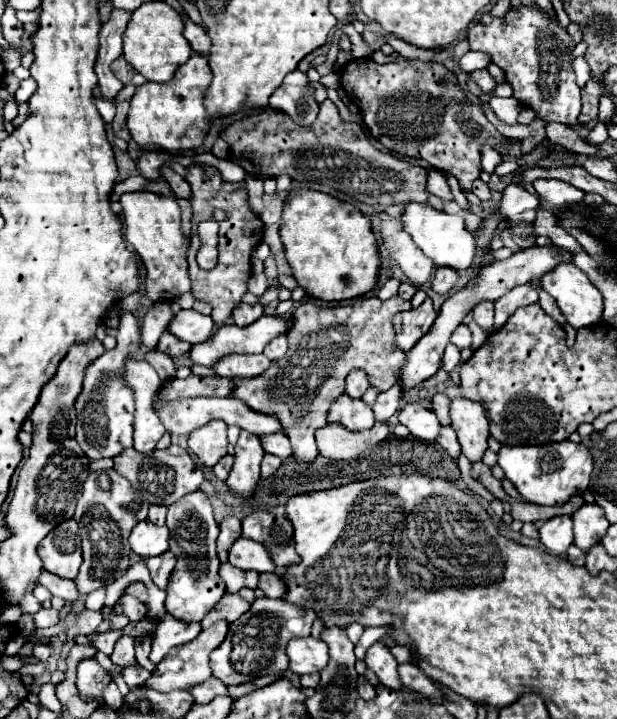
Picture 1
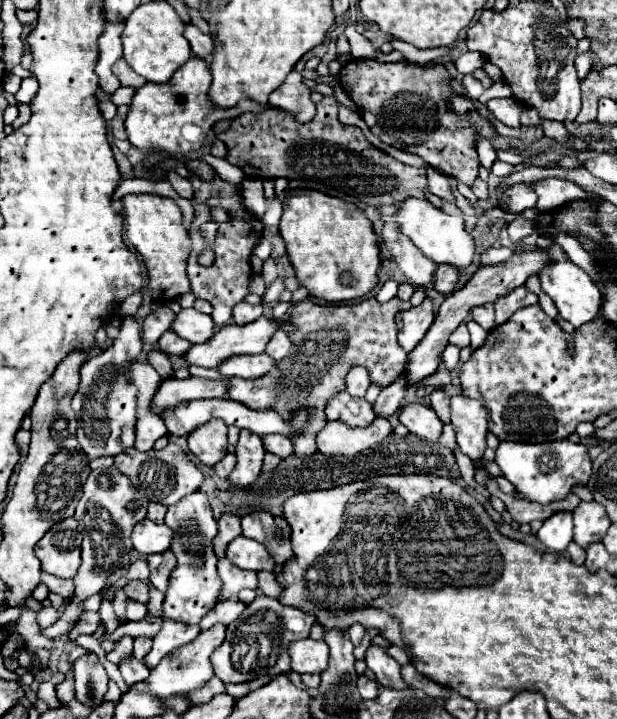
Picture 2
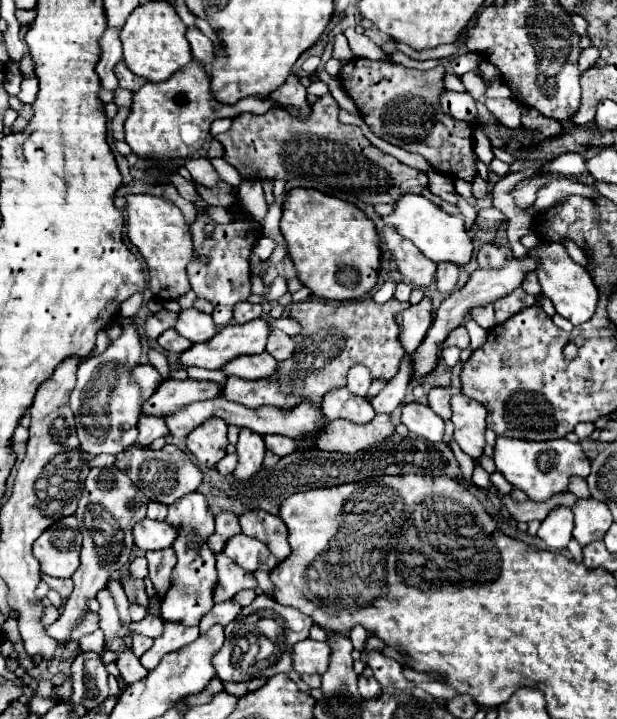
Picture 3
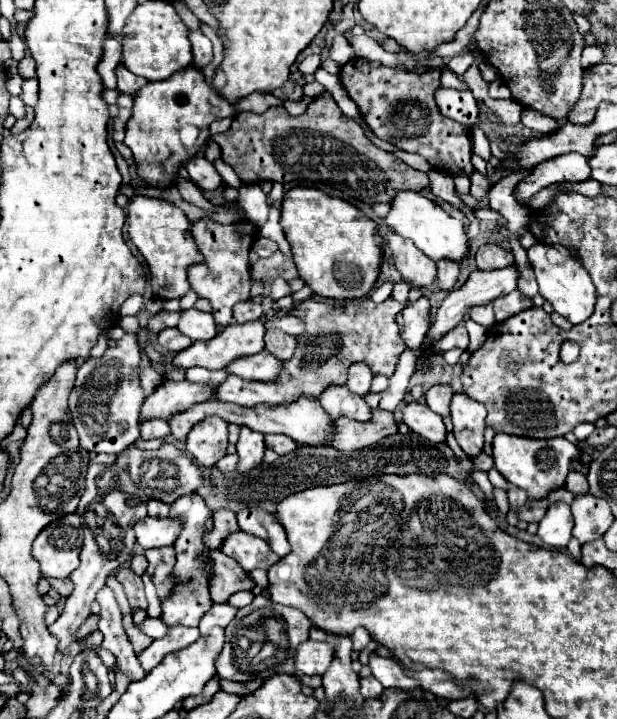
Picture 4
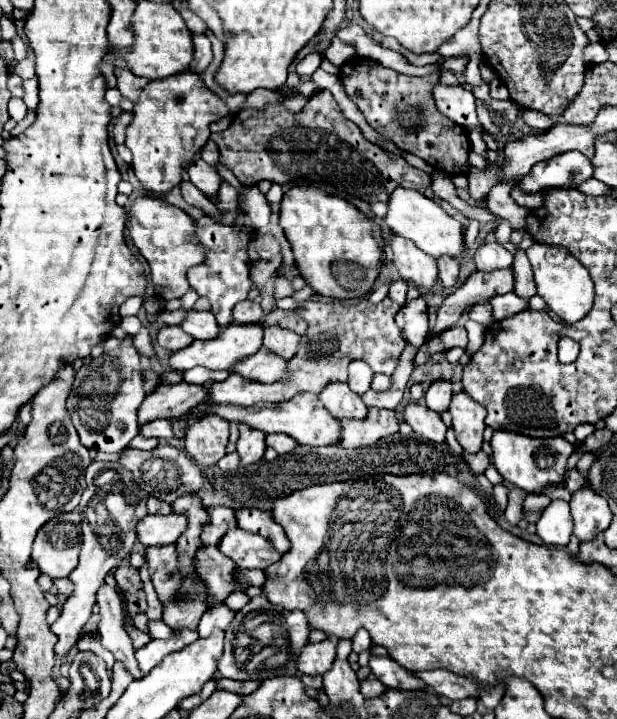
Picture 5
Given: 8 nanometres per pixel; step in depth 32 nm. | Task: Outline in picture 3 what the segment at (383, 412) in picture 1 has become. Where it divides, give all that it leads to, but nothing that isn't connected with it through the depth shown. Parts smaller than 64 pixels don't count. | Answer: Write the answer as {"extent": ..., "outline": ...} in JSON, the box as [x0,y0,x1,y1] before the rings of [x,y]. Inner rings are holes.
{"extent":[368,354,414,414],"outline":[[[404,354],[404,360],[400,362],[400,368],[398,368],[394,380],[388,382],[386,388],[378,396],[368,400],[376,412],[392,414],[402,404],[408,382],[412,378],[412,370],[414,370],[414,358],[412,358],[412,354]]]}

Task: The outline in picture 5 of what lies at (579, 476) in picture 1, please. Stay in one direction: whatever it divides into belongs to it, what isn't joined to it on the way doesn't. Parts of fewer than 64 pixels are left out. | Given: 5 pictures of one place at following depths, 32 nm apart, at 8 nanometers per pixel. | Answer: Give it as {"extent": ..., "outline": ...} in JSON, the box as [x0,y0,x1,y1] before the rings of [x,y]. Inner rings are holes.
{"extent":[492,432,576,492],"outline":[[[494,432],[492,440],[492,462],[502,478],[526,492],[540,492],[546,484],[558,484],[566,470],[568,456],[576,450],[564,438],[532,438],[520,436],[518,432]]]}

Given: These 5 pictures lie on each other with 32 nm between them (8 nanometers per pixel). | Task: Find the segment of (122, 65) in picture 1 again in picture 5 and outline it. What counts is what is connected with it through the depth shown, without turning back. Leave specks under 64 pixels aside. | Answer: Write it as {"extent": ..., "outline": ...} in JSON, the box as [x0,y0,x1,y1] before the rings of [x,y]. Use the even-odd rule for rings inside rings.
{"extent":[114,70,150,102],"outline":[[[116,70],[114,74],[116,74],[116,78],[118,78],[116,88],[120,90],[120,94],[122,94],[124,98],[128,98],[128,100],[132,100],[132,102],[136,102],[136,98],[138,98],[140,92],[142,92],[142,88],[150,82],[148,78],[138,78],[138,76],[134,76],[132,72],[128,72],[128,70]]]}

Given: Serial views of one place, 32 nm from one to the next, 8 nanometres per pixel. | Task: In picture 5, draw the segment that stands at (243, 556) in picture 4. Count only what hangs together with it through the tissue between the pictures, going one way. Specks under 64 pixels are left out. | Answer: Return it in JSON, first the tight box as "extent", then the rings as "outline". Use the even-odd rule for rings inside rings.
{"extent":[218,528,282,568],"outline":[[[232,528],[220,538],[218,550],[232,558],[238,568],[268,568],[270,564],[278,562],[282,556],[268,544],[268,540],[256,536],[254,532],[244,532],[242,528]]]}

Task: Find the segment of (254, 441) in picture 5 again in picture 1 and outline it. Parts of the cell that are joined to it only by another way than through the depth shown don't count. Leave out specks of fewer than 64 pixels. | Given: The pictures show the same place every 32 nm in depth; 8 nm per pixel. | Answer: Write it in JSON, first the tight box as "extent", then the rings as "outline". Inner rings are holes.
{"extent":[228,432,264,498],"outline":[[[240,432],[240,438],[236,442],[236,454],[234,454],[234,468],[228,476],[228,488],[242,498],[252,496],[258,478],[260,478],[260,462],[264,458],[264,448],[260,444],[260,438],[250,432]]]}

